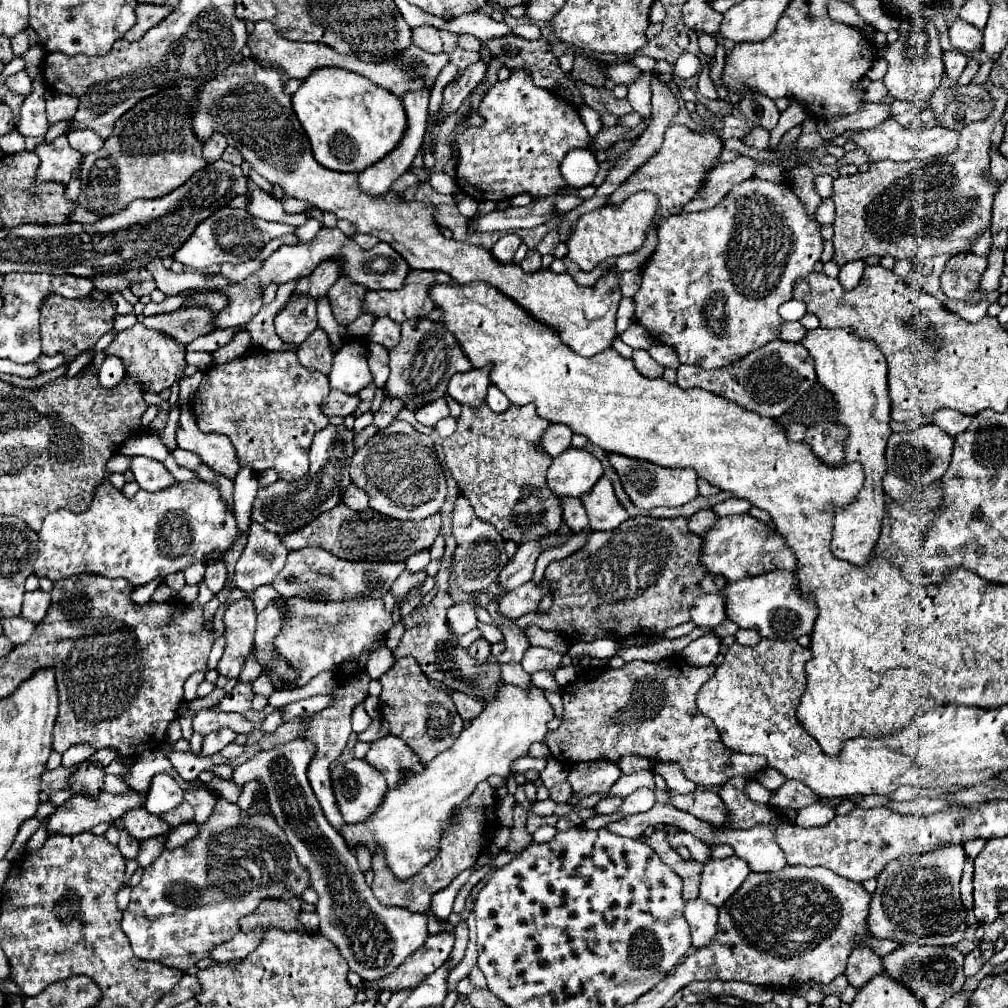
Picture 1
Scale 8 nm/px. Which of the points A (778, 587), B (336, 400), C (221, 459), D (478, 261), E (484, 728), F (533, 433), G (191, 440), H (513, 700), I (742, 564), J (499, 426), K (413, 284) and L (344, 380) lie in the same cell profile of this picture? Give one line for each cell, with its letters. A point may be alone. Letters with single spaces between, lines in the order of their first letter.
A
B
C G
D
E H
F J
I
K
L

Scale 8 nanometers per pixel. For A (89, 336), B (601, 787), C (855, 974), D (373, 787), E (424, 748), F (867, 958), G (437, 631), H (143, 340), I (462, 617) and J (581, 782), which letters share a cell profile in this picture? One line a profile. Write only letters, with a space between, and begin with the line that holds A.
A
B J
C F
D
E
G
H
I

